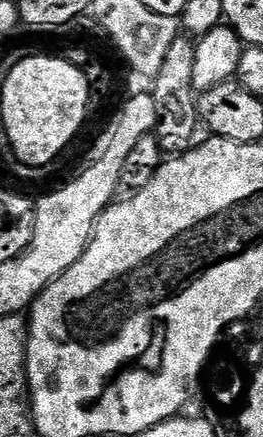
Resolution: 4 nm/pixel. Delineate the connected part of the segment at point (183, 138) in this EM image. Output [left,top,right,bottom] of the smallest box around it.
[151,37,199,156]

